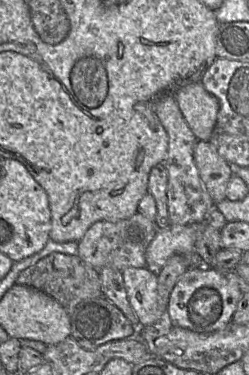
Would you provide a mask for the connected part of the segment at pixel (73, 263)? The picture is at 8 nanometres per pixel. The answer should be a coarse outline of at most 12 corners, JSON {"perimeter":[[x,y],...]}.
{"perimeter":[[51,253],[16,284],[58,301],[70,316],[103,295],[99,271],[77,254]]}

